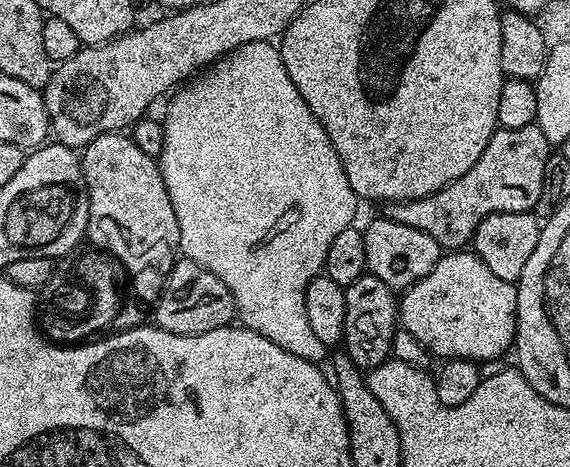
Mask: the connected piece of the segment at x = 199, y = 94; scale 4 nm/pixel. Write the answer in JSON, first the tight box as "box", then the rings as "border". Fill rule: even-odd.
{"box":[158,40,358,362],"border":[[[259,40],[236,48],[227,56],[217,60],[215,65],[209,67],[203,74],[185,83],[172,98],[164,116],[162,115],[164,145],[158,163],[162,178],[166,182],[166,190],[170,194],[170,202],[174,206],[174,214],[178,218],[179,251],[187,259],[200,264],[225,283],[233,296],[235,315],[243,327],[262,334],[262,338],[270,338],[274,346],[282,346],[282,350],[290,354],[298,354],[298,358],[306,358],[313,362],[323,361],[324,352],[326,356],[326,345],[318,342],[314,330],[310,330],[304,295],[310,281],[323,273],[326,250],[330,250],[330,242],[334,242],[334,238],[338,238],[342,230],[353,227],[355,220],[352,219],[356,216],[358,197],[354,194],[354,190],[350,190],[346,170],[342,170],[342,161],[338,158],[326,130],[322,130],[322,122],[314,118],[310,106],[306,106],[306,98],[302,98],[302,94],[298,94],[298,86],[290,82],[290,74],[286,74],[286,66],[282,62],[279,47],[275,43]]]}

